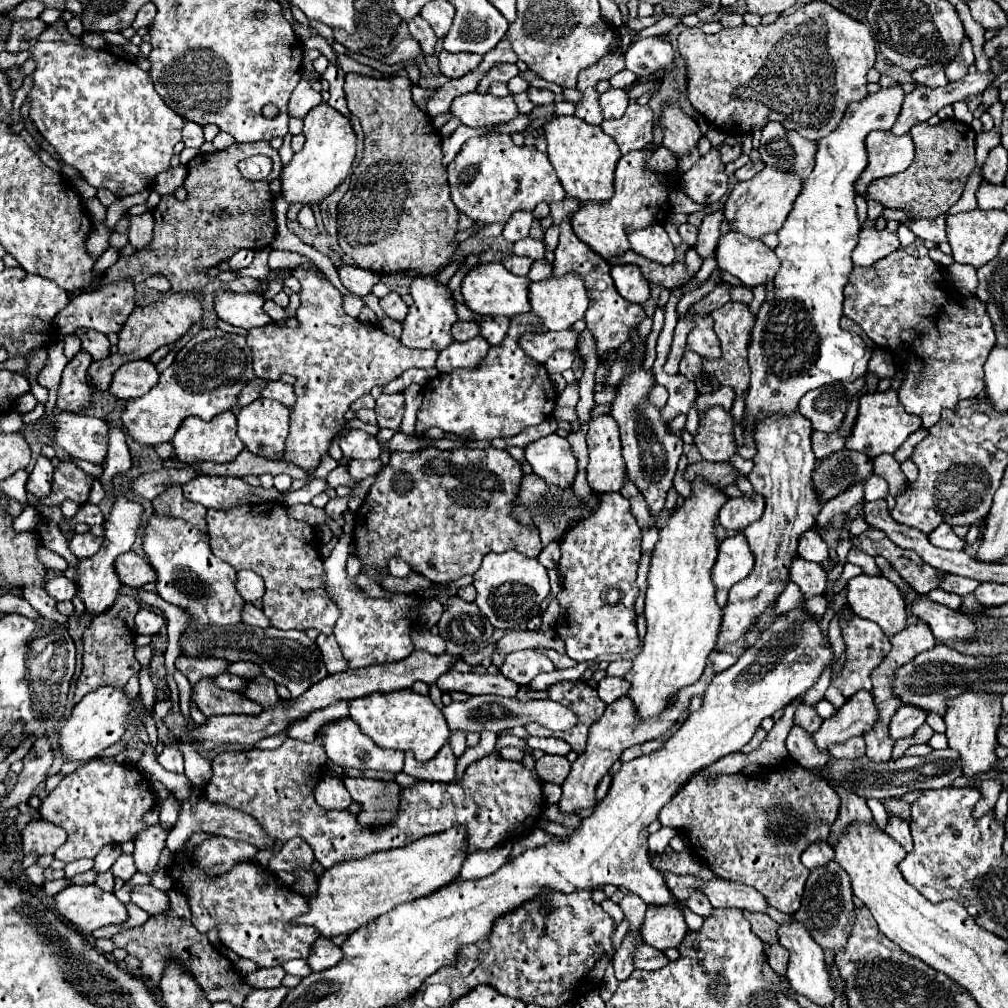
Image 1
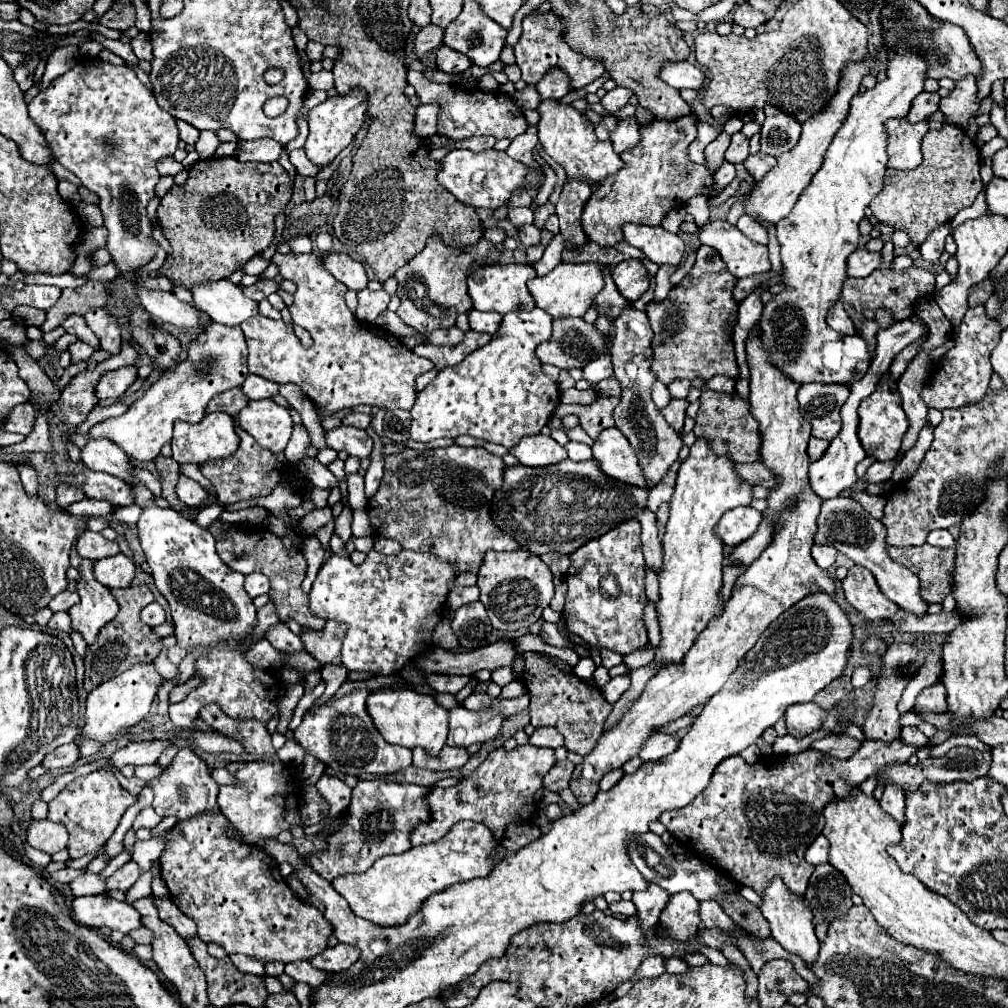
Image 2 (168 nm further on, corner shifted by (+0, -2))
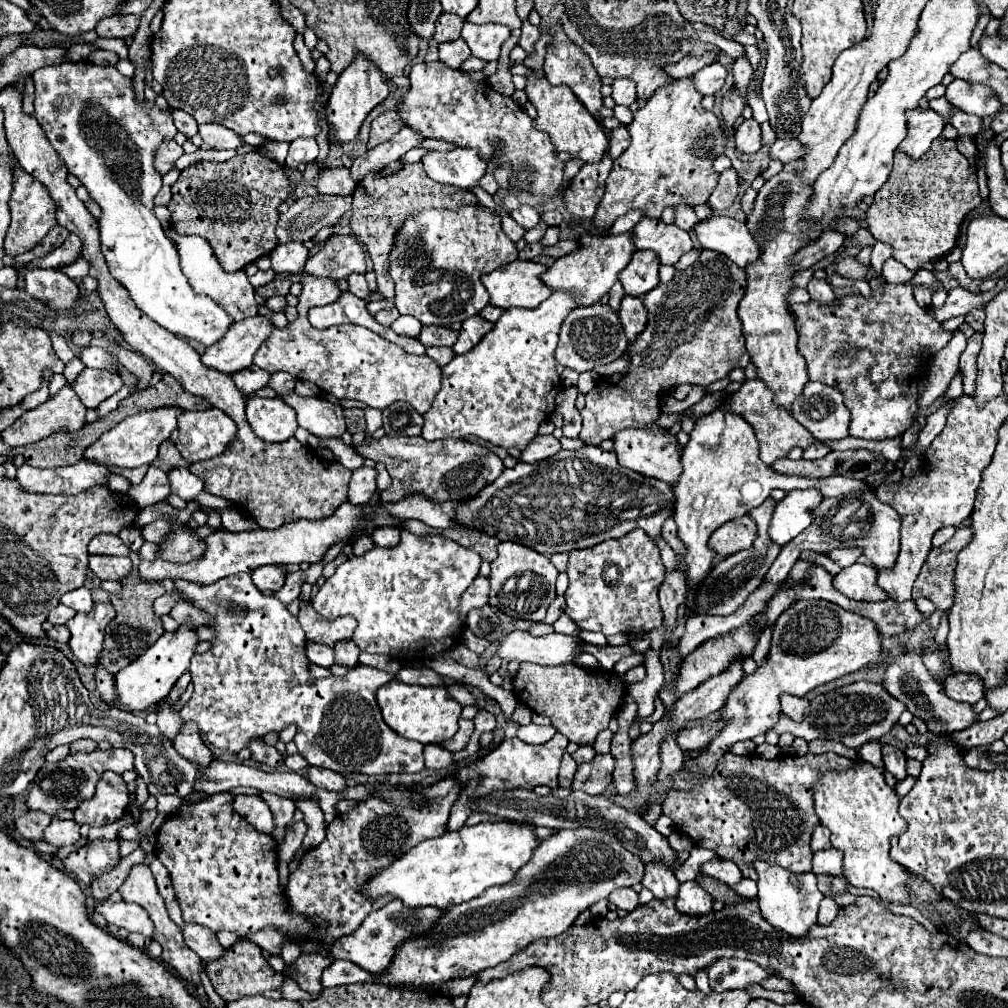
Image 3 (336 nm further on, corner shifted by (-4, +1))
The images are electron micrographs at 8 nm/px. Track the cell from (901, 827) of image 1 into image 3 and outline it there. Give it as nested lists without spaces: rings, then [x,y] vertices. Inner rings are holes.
[[[885,744],[883,746],[883,762],[885,762],[885,768],[897,778],[897,782],[903,782],[907,778],[907,758],[901,750]]]

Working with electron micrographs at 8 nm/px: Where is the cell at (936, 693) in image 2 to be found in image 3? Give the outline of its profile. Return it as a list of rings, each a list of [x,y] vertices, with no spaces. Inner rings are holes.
[[[951,674],[943,682],[943,690],[955,702],[977,704],[983,698],[981,682],[977,682],[977,678],[973,678],[973,674]]]

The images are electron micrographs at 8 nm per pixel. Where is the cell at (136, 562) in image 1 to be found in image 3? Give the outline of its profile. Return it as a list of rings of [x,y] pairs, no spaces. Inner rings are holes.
[[[89,556],[89,568],[101,578],[101,580],[123,580],[133,564],[129,558],[117,558],[117,556]]]

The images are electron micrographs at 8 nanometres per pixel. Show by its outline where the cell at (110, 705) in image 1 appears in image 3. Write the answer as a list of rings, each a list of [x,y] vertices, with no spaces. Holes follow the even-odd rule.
[[[179,626],[175,634],[163,634],[143,656],[139,656],[135,662],[131,662],[125,670],[119,670],[115,674],[115,704],[109,704],[109,708],[121,708],[123,712],[141,712],[147,708],[157,706],[167,694],[171,692],[173,684],[179,680],[179,676],[189,670],[189,660],[195,654],[197,638],[191,628]]]

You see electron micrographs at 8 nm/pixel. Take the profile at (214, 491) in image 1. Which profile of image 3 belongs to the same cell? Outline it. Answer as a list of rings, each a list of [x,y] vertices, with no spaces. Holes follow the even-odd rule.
[[[177,468],[169,472],[171,492],[181,496],[185,502],[197,498],[199,492],[203,492],[203,482],[195,474],[191,474],[187,468]]]

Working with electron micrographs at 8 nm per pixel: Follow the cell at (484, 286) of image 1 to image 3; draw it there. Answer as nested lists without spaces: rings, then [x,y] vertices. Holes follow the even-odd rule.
[[[515,260],[503,268],[483,274],[481,282],[491,296],[491,306],[535,308],[551,296],[549,288],[539,278],[545,270],[547,268],[539,262]]]

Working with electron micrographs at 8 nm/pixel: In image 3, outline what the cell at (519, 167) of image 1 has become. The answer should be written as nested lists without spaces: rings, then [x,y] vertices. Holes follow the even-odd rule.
[[[455,148],[451,152],[427,152],[427,156],[423,158],[423,166],[431,180],[439,184],[453,184],[463,190],[479,186],[479,180],[487,172],[487,162],[477,154],[477,150],[471,148]]]

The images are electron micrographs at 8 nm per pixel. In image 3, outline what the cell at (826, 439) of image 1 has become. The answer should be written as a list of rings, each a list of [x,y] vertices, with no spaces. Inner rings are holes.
[[[813,442],[809,448],[805,448],[803,450],[803,458],[805,460],[817,460],[817,458],[823,458],[823,456],[827,456],[831,452],[831,448],[825,444],[825,442]]]

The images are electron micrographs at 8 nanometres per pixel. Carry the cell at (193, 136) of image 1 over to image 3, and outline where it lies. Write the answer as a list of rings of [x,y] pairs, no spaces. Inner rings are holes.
[[[175,110],[173,112],[173,120],[175,120],[175,126],[181,134],[185,134],[187,138],[193,138],[197,134],[197,122],[191,118],[191,114],[183,112],[183,110]]]

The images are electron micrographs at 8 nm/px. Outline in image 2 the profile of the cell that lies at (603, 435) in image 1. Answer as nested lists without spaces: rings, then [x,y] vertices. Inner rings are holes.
[[[617,427],[605,429],[597,437],[593,445],[593,457],[599,461],[605,475],[629,485],[645,487],[639,457],[633,447],[629,447],[627,437]]]

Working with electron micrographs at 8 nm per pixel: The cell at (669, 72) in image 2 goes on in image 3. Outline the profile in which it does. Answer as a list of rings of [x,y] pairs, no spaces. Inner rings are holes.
[[[719,62],[709,64],[709,66],[701,68],[699,72],[695,72],[691,76],[695,90],[699,90],[701,94],[715,94],[715,92],[719,92],[723,88],[723,84],[725,84],[725,78],[727,78],[727,68],[721,66]]]

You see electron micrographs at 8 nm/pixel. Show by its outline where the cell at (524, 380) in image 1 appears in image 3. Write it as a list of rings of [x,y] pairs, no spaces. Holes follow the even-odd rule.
[[[551,294],[551,298],[547,298],[545,302],[541,302],[537,308],[531,308],[531,310],[525,310],[525,308],[507,308],[505,312],[503,312],[503,316],[495,322],[495,328],[473,348],[473,350],[469,350],[469,354],[463,354],[463,356],[455,356],[445,368],[443,368],[443,374],[441,374],[441,390],[437,392],[437,396],[435,396],[435,400],[433,400],[433,404],[431,404],[431,408],[423,414],[423,420],[425,420],[425,424],[423,424],[423,438],[425,440],[437,440],[437,438],[465,438],[465,436],[479,436],[479,438],[483,438],[483,440],[489,440],[491,444],[497,444],[497,446],[501,446],[501,448],[519,448],[519,450],[523,450],[527,444],[529,444],[529,440],[531,438],[535,438],[537,436],[537,428],[539,428],[539,424],[549,416],[549,412],[555,412],[555,396],[561,392],[561,380],[559,380],[559,376],[557,376],[557,372],[555,372],[555,366],[557,366],[557,362],[555,362],[555,358],[553,358],[553,352],[555,352],[555,348],[557,348],[557,334],[559,334],[559,326],[561,326],[561,322],[565,320],[565,316],[569,314],[569,310],[573,310],[575,308],[575,302],[573,302],[573,298],[569,298],[569,294]]]

